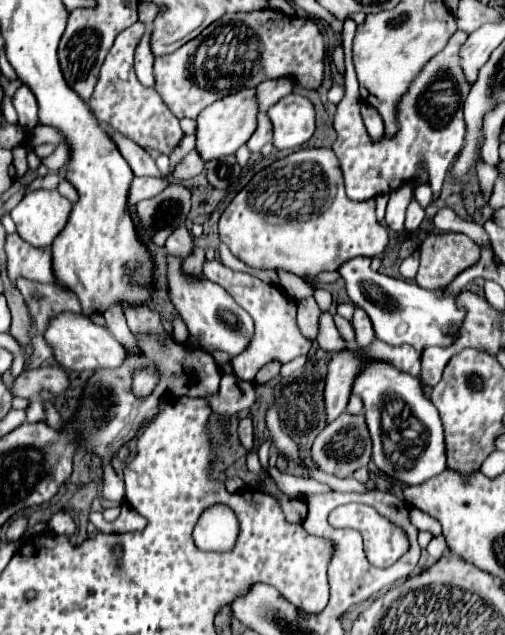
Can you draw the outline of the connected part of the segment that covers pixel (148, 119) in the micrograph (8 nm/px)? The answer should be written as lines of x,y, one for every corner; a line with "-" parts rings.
137,20
133,26
129,26
115,38
115,44
109,50
109,54
101,66
99,82
89,100
89,108
101,124
119,130
123,136
137,142
141,148
157,150
159,154
171,156
185,136
179,126
179,120
165,106
165,102
161,100
161,96
157,94
155,88
145,88
139,84
135,70
133,70
133,54
135,54
137,42
143,38
145,32
147,32
145,24

